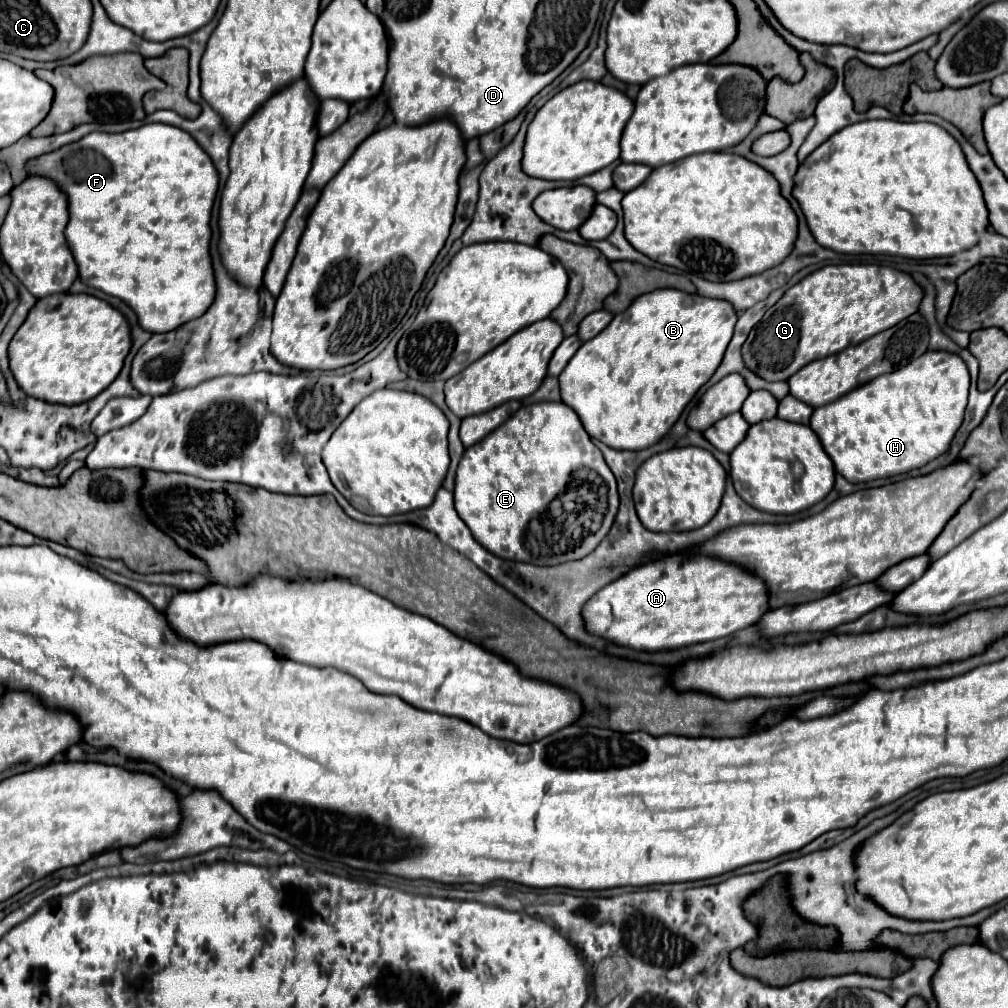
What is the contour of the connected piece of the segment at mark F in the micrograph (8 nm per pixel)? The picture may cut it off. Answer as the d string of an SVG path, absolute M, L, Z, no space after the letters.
M150 123L150 125L142 125L138 129L114 133L114 135L110 135L110 133L90 133L76 143L64 145L62 149L56 149L52 153L46 153L46 155L30 161L28 171L32 175L50 177L68 195L70 223L66 227L66 239L68 239L68 245L72 249L72 255L78 263L78 271L80 271L82 281L100 289L100 291L104 291L104 293L108 293L108 295L114 295L114 297L126 301L136 311L142 329L146 329L150 333L166 333L166 331L180 327L182 323L188 323L196 317L202 317L208 311L208 307L212 305L212 301L216 297L216 281L214 281L214 269L212 269L212 257L210 257L210 239L212 239L210 215L212 215L212 205L214 205L216 191L218 191L218 171L216 171L210 155L186 131L182 131L174 125Z

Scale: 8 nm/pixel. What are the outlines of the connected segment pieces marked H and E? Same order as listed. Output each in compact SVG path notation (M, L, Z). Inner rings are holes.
M926 351L920 359L910 361L896 373L876 377L876 381L860 385L860 389L846 393L844 397L832 401L832 405L822 405L820 409L814 409L810 427L820 437L824 451L834 461L836 471L850 483L862 483L894 473L904 473L926 465L948 449L964 419L968 387L970 373L962 357L948 351Z
M534 403L518 409L484 441L468 447L456 471L454 505L474 539L490 553L510 561L558 565L592 553L608 535L616 511L616 479L600 449L590 441L578 415L564 403Z

